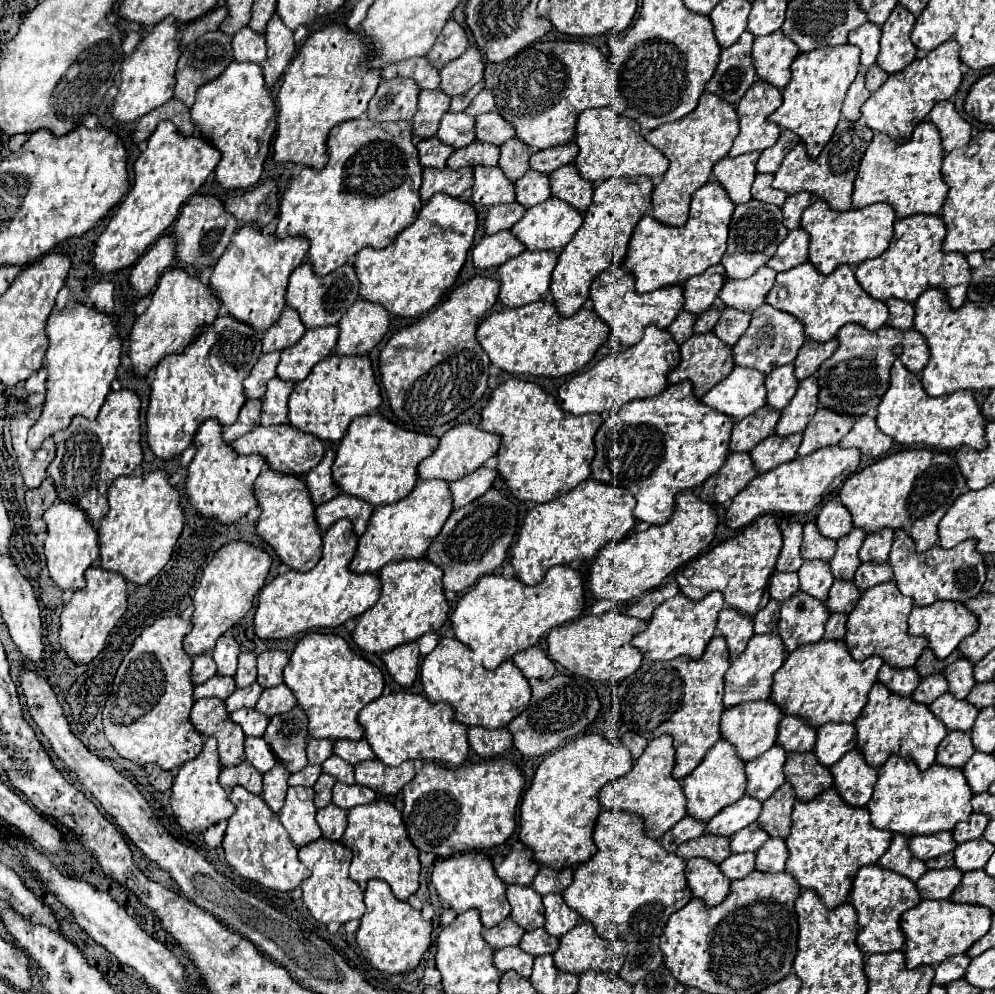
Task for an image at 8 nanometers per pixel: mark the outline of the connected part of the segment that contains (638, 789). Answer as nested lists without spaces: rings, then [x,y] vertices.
[[[664,734],[664,736],[658,736],[652,742],[648,742],[644,754],[634,762],[634,768],[626,776],[612,782],[616,794],[614,794],[612,802],[604,802],[604,806],[612,808],[612,810],[634,812],[634,814],[642,816],[648,836],[658,840],[670,828],[674,828],[686,814],[686,796],[682,792],[680,780],[676,780],[672,776],[672,770],[674,770],[672,736]]]

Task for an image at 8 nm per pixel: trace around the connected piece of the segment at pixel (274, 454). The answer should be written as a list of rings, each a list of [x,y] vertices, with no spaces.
[[[288,422],[280,424],[280,426],[256,426],[252,432],[234,440],[232,448],[240,454],[262,454],[268,460],[270,468],[274,468],[278,472],[298,474],[300,478],[310,468],[314,468],[318,464],[318,460],[324,456],[324,444],[320,438],[316,438],[314,434],[302,432]]]

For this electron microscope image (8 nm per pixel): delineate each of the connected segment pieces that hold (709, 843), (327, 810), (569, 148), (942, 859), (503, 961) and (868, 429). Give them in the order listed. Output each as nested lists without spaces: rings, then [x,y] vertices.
[[[704,834],[696,840],[688,840],[688,842],[680,844],[676,850],[676,856],[684,858],[684,860],[700,856],[700,858],[714,860],[716,864],[726,860],[730,854],[732,854],[730,838],[728,836],[712,836],[712,834]]]
[[[328,804],[318,810],[316,822],[322,828],[322,836],[330,840],[340,840],[346,830],[346,810],[336,808],[336,804]]]
[[[572,140],[564,146],[552,146],[552,148],[538,150],[536,154],[532,154],[530,168],[538,170],[538,172],[544,172],[544,174],[550,174],[560,166],[574,162],[576,156],[578,156],[578,144]]]
[[[954,852],[942,854],[942,856],[932,858],[932,860],[926,860],[926,866],[928,868],[950,868],[950,866],[954,866]]]
[[[508,946],[508,948],[500,948],[494,954],[494,964],[500,972],[514,970],[514,972],[520,972],[520,976],[530,978],[534,958],[532,958],[532,954],[524,952],[520,946]]]
[[[862,416],[854,424],[854,428],[840,440],[842,448],[858,448],[862,454],[870,454],[874,458],[884,456],[892,444],[894,440],[886,436],[876,426],[876,418],[870,418],[870,416]]]

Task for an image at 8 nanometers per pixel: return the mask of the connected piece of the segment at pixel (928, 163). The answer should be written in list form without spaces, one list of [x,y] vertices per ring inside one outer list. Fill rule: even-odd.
[[[920,122],[914,128],[910,142],[904,144],[898,144],[888,134],[878,132],[860,162],[852,194],[854,208],[864,208],[874,202],[888,202],[894,208],[896,218],[906,218],[912,214],[938,214],[950,190],[940,176],[942,160],[942,140],[932,122]]]

